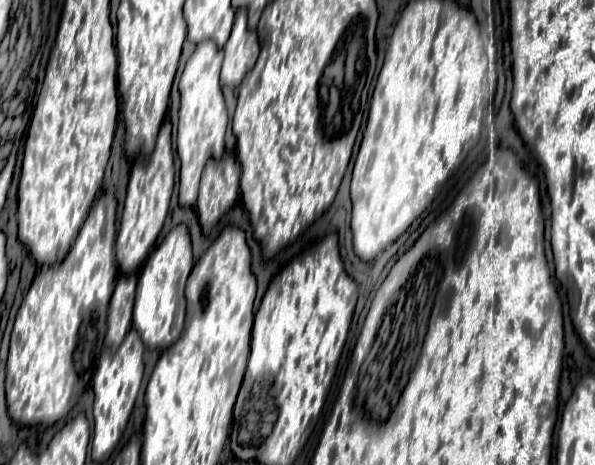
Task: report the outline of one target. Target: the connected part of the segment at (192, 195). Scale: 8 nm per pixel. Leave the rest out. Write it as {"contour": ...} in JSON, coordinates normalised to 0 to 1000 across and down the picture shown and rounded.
{"contour":[[[336,90],[309,142],[303,168],[303,267],[299,267],[299,340],[303,340],[303,439],[326,443],[333,417],[333,391],[339,361],[350,340],[370,340],[376,327],[376,284],[380,284],[380,228],[370,194],[370,138],[373,108],[360,90]]]}

